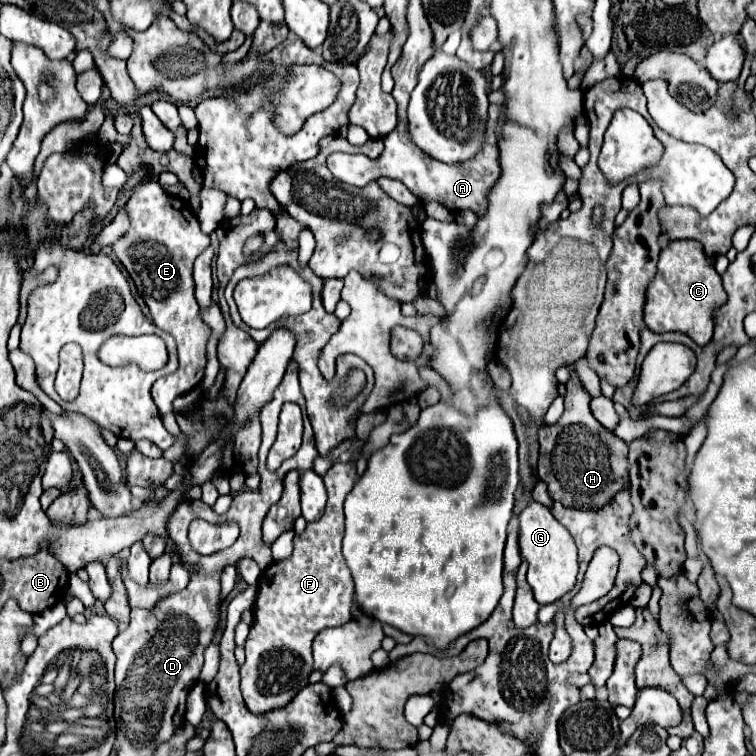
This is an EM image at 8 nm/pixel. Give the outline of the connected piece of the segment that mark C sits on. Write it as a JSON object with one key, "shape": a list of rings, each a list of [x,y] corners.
{"shape":[[[670,241],[658,261],[658,273],[648,287],[644,305],[644,323],[654,333],[686,333],[694,343],[706,345],[714,331],[714,311],[726,303],[726,291],[704,247],[696,241]]]}

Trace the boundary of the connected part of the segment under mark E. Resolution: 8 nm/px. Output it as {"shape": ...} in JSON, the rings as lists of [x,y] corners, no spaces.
{"shape":[[[146,181],[134,187],[126,207],[130,229],[118,243],[112,245],[112,249],[134,279],[138,293],[152,313],[154,325],[170,333],[178,347],[178,369],[152,385],[152,399],[164,415],[172,411],[172,401],[176,397],[200,385],[204,377],[210,327],[202,321],[200,307],[194,299],[192,267],[200,251],[208,247],[210,237],[200,231],[200,223],[190,203],[178,195],[164,193],[156,181]]]}

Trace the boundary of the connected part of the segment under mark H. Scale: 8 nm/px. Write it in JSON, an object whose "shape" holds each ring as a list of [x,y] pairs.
{"shape":[[[570,365],[568,371],[572,379],[566,383],[562,417],[554,425],[542,425],[538,429],[538,477],[548,485],[550,497],[562,505],[600,509],[628,485],[628,445],[594,419],[588,391]]]}

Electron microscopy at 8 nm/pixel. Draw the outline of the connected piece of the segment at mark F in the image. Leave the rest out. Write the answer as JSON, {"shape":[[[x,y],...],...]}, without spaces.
{"shape":[[[334,463],[330,471],[324,475],[326,491],[328,491],[328,505],[324,515],[306,525],[302,535],[294,535],[294,551],[292,557],[280,563],[272,563],[268,569],[262,571],[258,581],[258,599],[254,603],[254,623],[250,627],[250,635],[246,639],[246,663],[240,667],[242,675],[242,695],[252,713],[268,713],[272,709],[286,707],[294,695],[306,687],[308,675],[312,673],[312,639],[320,629],[344,625],[352,619],[350,607],[354,601],[354,583],[350,571],[344,563],[342,555],[342,537],[344,537],[344,511],[342,503],[346,495],[352,491],[356,479],[356,463]]]}

